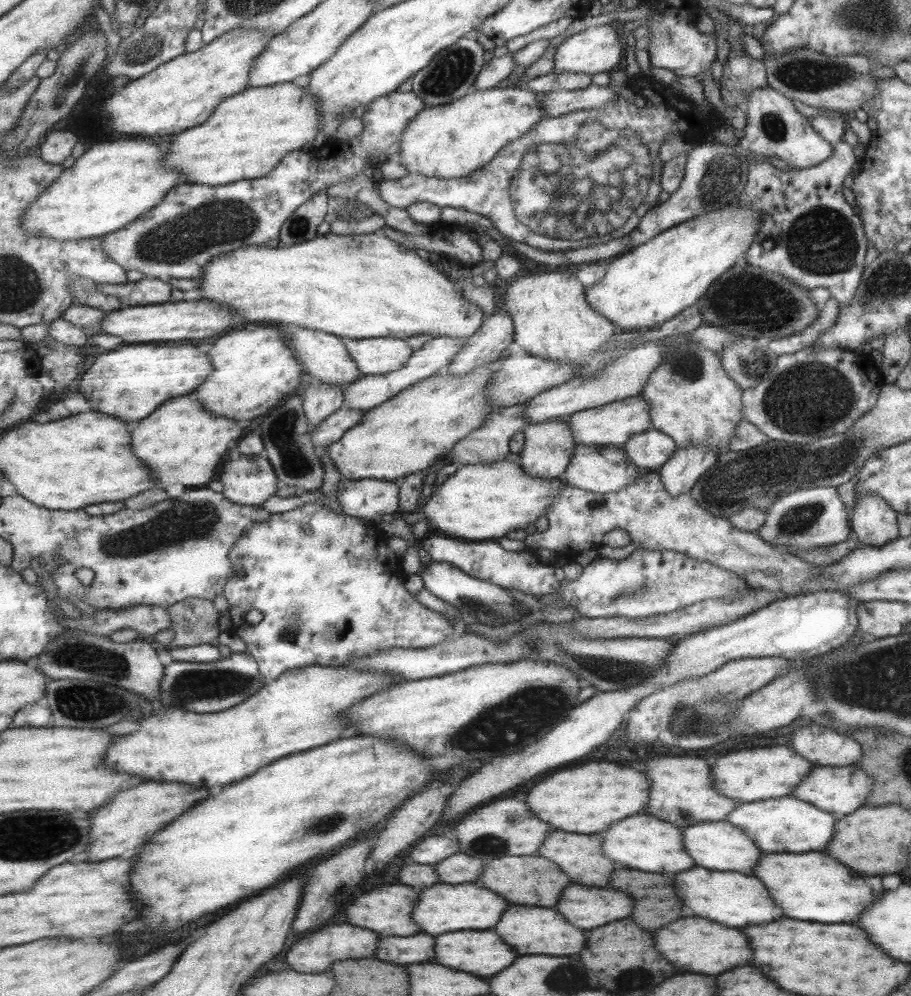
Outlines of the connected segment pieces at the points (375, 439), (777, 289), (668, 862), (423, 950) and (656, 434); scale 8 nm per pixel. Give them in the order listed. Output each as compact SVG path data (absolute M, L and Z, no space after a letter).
M509 353L496 362L482 364L468 374L456 376L445 370L372 409L340 442L329 446L329 456L342 478L402 481L438 464L460 441L493 416L497 407L488 394L488 387L508 356Z
M742 255L729 272L714 281L706 295L697 300L697 304L706 322L724 328L730 334L757 339L768 336L776 340L798 334L818 320L820 308L814 305L812 297L808 297L810 292L810 289L793 284L792 279L748 264L745 255Z
M642 812L629 816L628 820L620 820L612 826L616 828L608 828L602 833L604 834L603 850L619 866L636 868L644 872L673 872L674 874L696 866L692 856L685 850L683 829L675 824Z
M416 934L416 936L390 936L380 940L380 960L394 964L418 964L436 958L436 936Z
M647 429L634 435L625 446L632 464L640 466L644 471L657 471L677 449L672 437L656 429Z

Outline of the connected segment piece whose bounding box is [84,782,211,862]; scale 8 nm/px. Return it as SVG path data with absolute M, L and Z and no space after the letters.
M146 782L128 792L120 792L116 800L92 814L92 844L85 860L100 862L108 858L120 858L128 852L138 852L152 842L164 828L171 826L176 819L192 810L198 802L210 796L210 790L196 788L196 784L181 782Z

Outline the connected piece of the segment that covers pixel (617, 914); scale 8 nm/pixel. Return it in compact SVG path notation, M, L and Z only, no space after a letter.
M572 883L568 892L564 892L560 912L564 912L572 924L592 930L630 917L635 906L636 900L622 890Z

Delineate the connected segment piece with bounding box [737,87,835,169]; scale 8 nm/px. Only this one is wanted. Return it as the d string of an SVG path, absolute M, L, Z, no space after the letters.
M764 87L755 89L747 98L743 105L747 116L745 136L737 142L740 151L754 152L767 159L778 157L794 169L812 168L832 156L835 146L823 140L786 95Z

